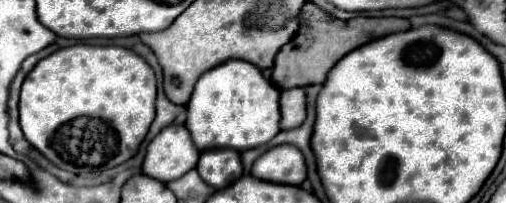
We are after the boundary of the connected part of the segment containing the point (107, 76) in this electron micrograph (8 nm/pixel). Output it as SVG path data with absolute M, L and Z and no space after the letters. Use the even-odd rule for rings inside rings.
M69 45L41 59L25 77L19 101L19 121L25 139L57 167L81 173L85 169L111 169L131 159L155 119L157 81L151 65L131 49L117 45Z

